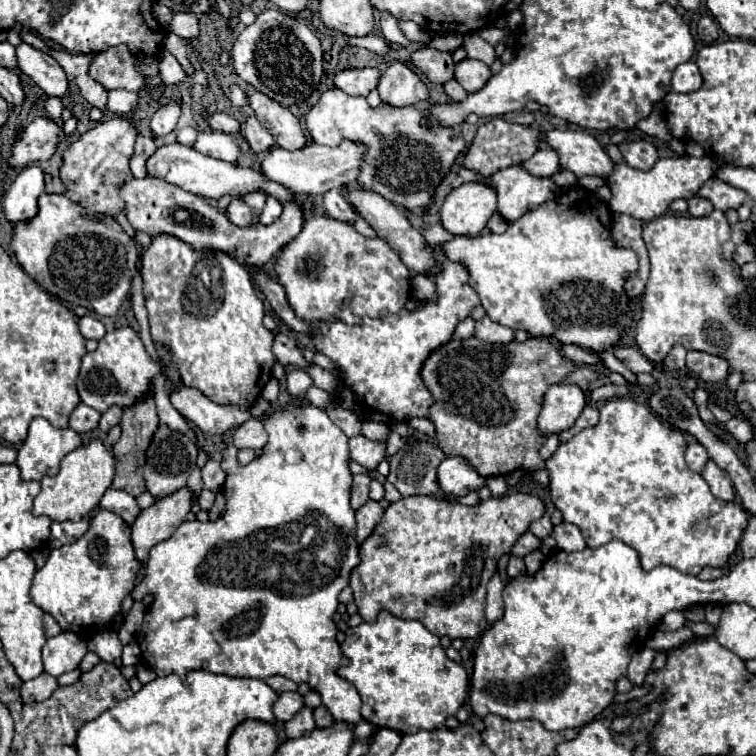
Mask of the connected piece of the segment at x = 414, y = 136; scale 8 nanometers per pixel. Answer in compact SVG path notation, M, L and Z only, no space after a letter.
M329 89L305 115L307 131L319 145L337 147L343 139L363 141L369 147L361 167L359 185L377 191L395 205L423 213L431 201L431 191L439 185L443 175L453 165L455 157L465 149L463 135L455 129L425 129L421 117L425 105L419 107L391 107L379 105L371 109L365 97L351 97L341 89Z

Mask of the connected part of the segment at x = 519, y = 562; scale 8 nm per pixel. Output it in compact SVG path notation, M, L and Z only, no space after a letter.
M511 555L511 558L507 564L507 575L511 577L511 579L515 579L515 577L519 577L519 575L525 575L526 566L523 558Z

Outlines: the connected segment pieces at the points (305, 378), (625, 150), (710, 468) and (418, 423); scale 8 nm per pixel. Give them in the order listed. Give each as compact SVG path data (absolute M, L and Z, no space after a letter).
M293 369L289 375L287 375L287 391L295 397L303 397L305 391L309 389L309 385L313 385L311 377L303 371L303 369Z
M633 141L633 143L619 143L619 149L625 157L625 163L629 163L635 169L649 171L653 163L657 163L659 153L649 141Z
M707 461L705 469L703 469L703 479L709 483L711 493L723 501L733 501L735 491L733 491L733 481L729 479L727 471L719 469L713 461Z
M411 419L409 421L409 425L413 425L419 433L425 433L427 437L431 437L431 439L435 439L435 427L433 427L433 423L429 421L429 419Z

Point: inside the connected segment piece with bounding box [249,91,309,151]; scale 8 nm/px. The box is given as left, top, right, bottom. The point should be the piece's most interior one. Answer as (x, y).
(282, 124)

